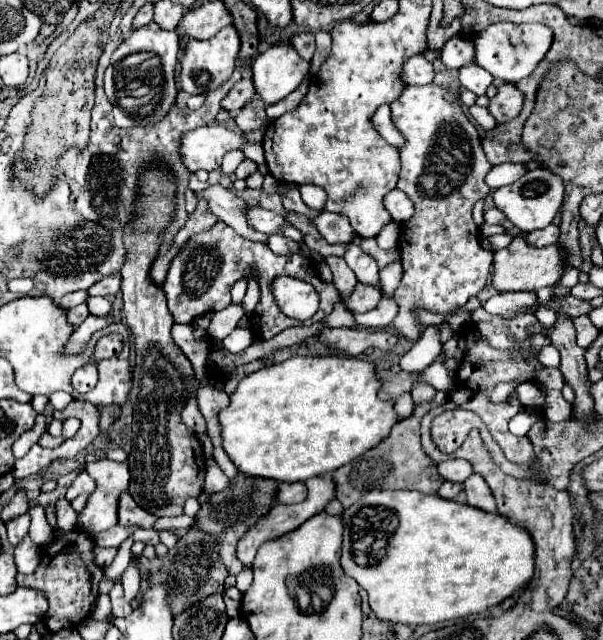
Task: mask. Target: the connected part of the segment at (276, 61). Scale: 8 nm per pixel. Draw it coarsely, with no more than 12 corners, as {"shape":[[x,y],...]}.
{"shape":[[287,46],[253,58],[253,84],[265,106],[297,90],[309,62]]}

